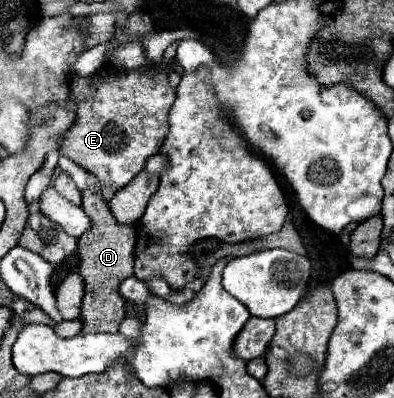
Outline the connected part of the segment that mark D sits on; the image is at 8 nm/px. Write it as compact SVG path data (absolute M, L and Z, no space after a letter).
M92 191L82 193L82 209L90 217L90 229L78 239L80 275L86 283L86 295L82 301L82 333L114 333L126 315L124 299L118 293L122 279L132 275L136 227L122 225L108 209L108 201Z

